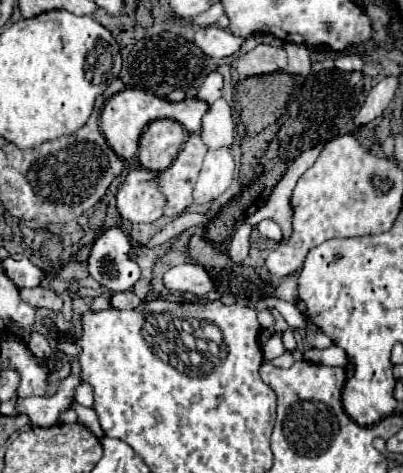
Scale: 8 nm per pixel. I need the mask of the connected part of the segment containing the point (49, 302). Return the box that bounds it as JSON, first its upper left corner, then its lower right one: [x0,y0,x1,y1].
[21,285,63,311]

